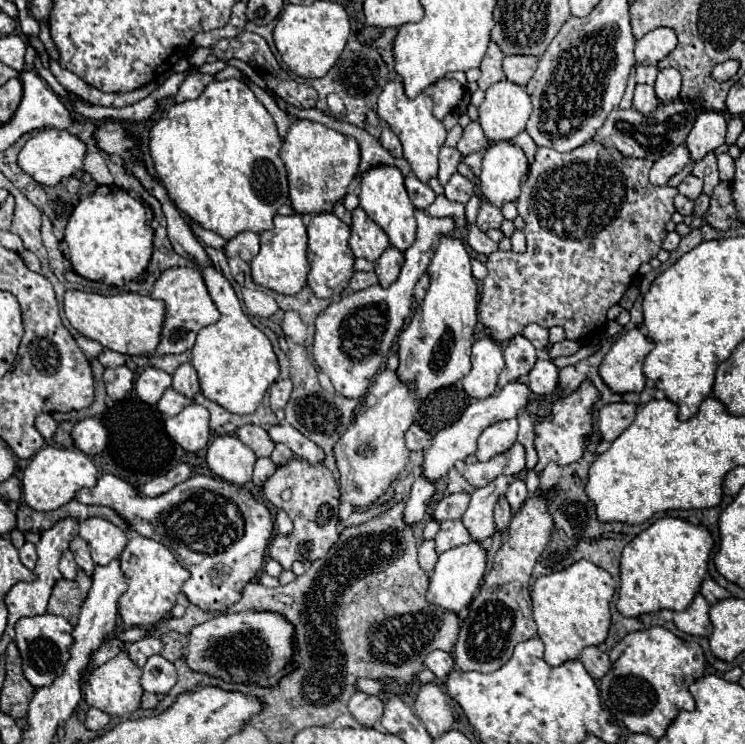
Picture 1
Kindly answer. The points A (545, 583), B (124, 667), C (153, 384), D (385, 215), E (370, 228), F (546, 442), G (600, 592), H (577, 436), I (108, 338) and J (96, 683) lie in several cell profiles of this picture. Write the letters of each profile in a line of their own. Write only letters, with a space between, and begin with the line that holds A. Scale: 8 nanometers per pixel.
A G
B J
C
D
E
F H
I

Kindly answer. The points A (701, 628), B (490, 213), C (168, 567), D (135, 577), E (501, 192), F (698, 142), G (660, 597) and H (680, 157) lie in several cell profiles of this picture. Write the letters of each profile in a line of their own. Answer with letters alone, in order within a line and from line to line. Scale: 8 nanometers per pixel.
A
B
C D
E
F
G
H

